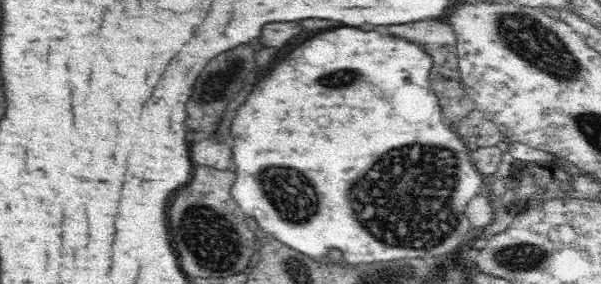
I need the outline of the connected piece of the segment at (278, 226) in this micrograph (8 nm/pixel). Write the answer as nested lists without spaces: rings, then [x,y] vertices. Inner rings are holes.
[[[339,27],[335,31],[321,33],[313,37],[311,41],[303,43],[301,47],[297,47],[295,51],[291,51],[289,59],[283,59],[271,71],[273,77],[263,79],[255,87],[263,91],[255,91],[253,95],[247,97],[243,105],[239,105],[233,125],[231,125],[231,135],[235,141],[233,157],[239,167],[237,183],[233,187],[232,196],[243,209],[244,216],[257,219],[257,223],[261,225],[261,229],[265,229],[267,234],[319,261],[327,259],[331,251],[341,251],[349,263],[375,263],[375,261],[393,261],[393,259],[403,259],[403,257],[429,257],[429,255],[445,255],[453,251],[457,247],[453,243],[455,229],[461,217],[465,215],[465,205],[481,193],[479,187],[486,187],[487,181],[486,177],[475,171],[475,166],[471,165],[470,153],[465,153],[467,148],[463,149],[463,143],[455,139],[455,133],[443,127],[440,100],[430,84],[433,69],[433,56],[423,48],[422,44],[403,39],[403,37],[381,35],[377,31],[365,33],[353,27]],[[315,121],[319,125],[319,131],[315,135],[315,155],[289,155],[293,151],[299,151],[299,147],[303,145],[307,147],[309,137],[313,137],[315,133]],[[271,167],[295,167],[295,171],[269,171]],[[371,169],[375,169],[375,177],[363,177],[363,175],[369,175]]]

